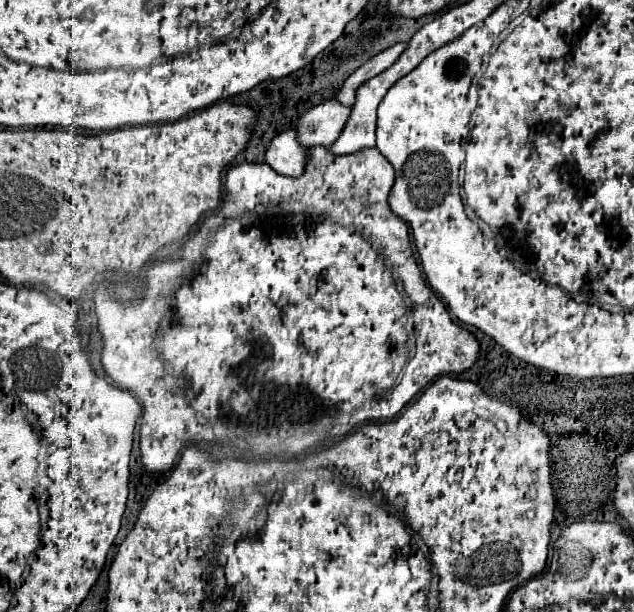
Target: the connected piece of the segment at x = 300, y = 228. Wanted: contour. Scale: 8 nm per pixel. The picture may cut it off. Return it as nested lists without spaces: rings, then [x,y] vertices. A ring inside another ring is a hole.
[[[322,145],[312,147],[310,149],[310,159],[308,159],[306,171],[298,179],[278,175],[266,163],[243,162],[246,161],[236,161],[234,159],[232,163],[228,163],[224,167],[224,171],[222,171],[222,207],[216,209],[216,211],[210,211],[208,215],[204,215],[200,219],[201,228],[199,232],[193,230],[189,234],[188,239],[186,239],[187,241],[185,241],[182,249],[174,251],[174,253],[171,252],[170,255],[158,260],[158,262],[146,270],[144,291],[137,301],[126,303],[126,305],[120,303],[112,295],[112,291],[108,289],[108,283],[112,281],[112,277],[106,279],[96,289],[96,295],[94,295],[96,313],[98,313],[98,329],[100,329],[102,339],[104,339],[102,365],[104,365],[106,373],[108,373],[108,377],[118,387],[130,391],[138,399],[138,403],[142,407],[142,413],[140,413],[140,419],[138,419],[140,421],[142,463],[146,465],[148,471],[154,471],[154,473],[168,471],[172,467],[176,455],[181,453],[183,448],[190,442],[209,443],[226,441],[226,443],[232,443],[232,445],[252,447],[252,449],[258,449],[258,451],[266,451],[266,449],[270,449],[274,445],[279,445],[280,448],[285,447],[283,456],[292,457],[303,455],[309,450],[309,445],[306,445],[306,437],[304,443],[304,437],[302,438],[302,435],[308,434],[308,431],[322,433],[322,431],[328,431],[332,427],[332,423],[322,423],[322,421],[334,421],[334,419],[344,417],[344,415],[348,417],[354,409],[356,411],[352,413],[348,425],[358,425],[358,423],[380,419],[380,417],[382,419],[390,419],[390,417],[394,417],[404,407],[404,403],[410,403],[432,379],[436,379],[440,375],[462,373],[468,367],[472,367],[474,361],[478,359],[478,341],[464,327],[456,325],[448,317],[446,307],[440,303],[438,297],[434,299],[434,291],[426,283],[426,279],[424,279],[418,263],[412,257],[410,237],[408,237],[408,225],[404,223],[404,219],[400,219],[398,215],[394,215],[392,209],[390,209],[390,205],[388,205],[388,197],[390,197],[390,191],[392,191],[392,185],[394,185],[394,169],[390,167],[390,163],[374,147],[372,149],[362,149],[362,151],[352,153],[352,155],[334,155],[330,151],[330,147],[322,147]],[[384,391],[388,391],[388,397],[372,399],[374,395],[382,395]]]

